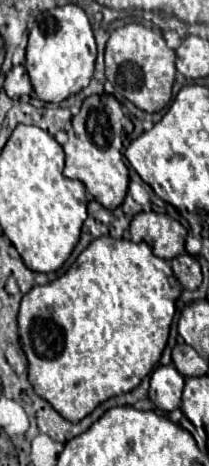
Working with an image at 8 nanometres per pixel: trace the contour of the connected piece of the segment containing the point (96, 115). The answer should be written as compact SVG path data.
M91 95L83 101L79 115L71 121L69 141L63 145L65 149L65 171L63 175L69 179L77 179L87 187L87 193L95 197L103 207L115 209L123 203L127 195L129 171L123 163L123 139L134 130L130 118L125 115L119 101L113 95Z

